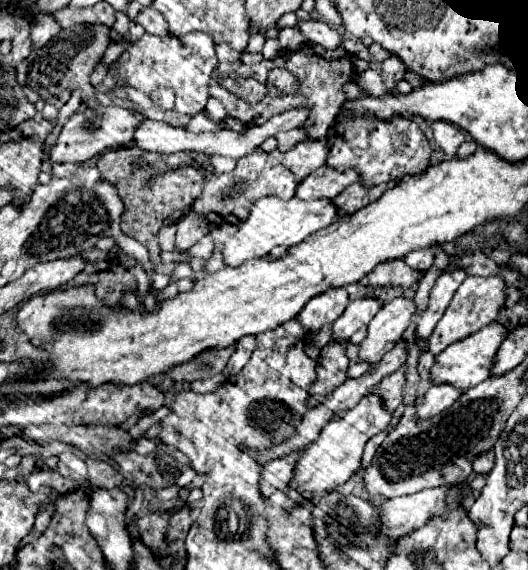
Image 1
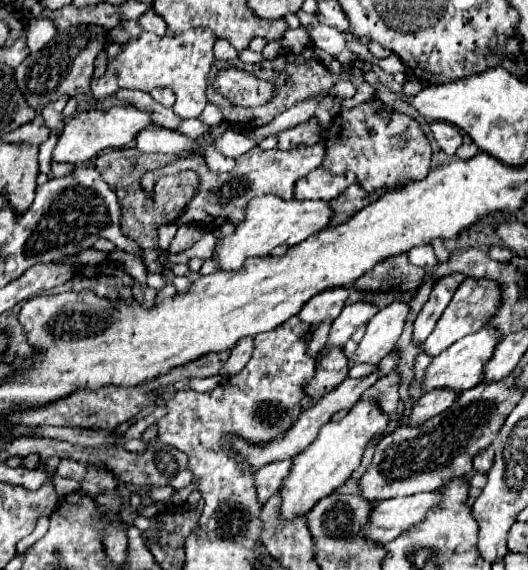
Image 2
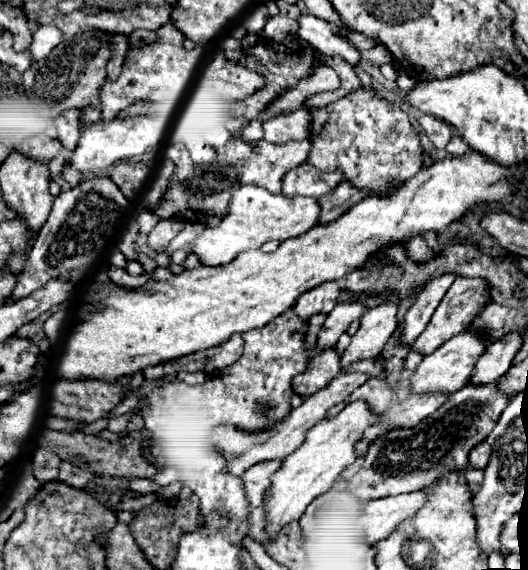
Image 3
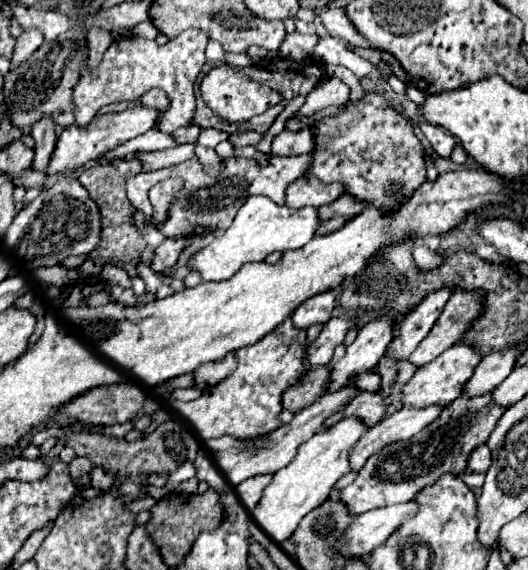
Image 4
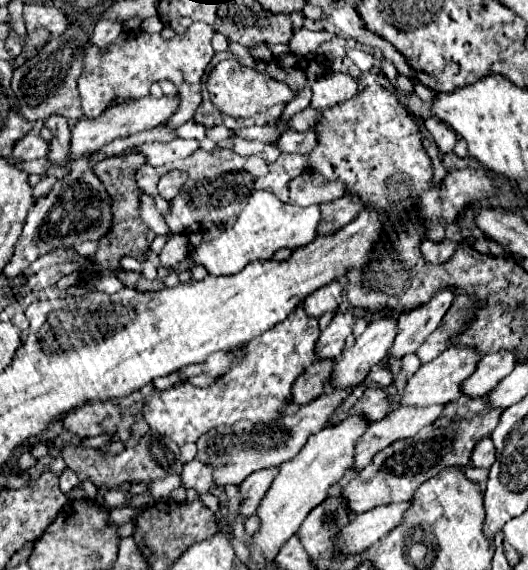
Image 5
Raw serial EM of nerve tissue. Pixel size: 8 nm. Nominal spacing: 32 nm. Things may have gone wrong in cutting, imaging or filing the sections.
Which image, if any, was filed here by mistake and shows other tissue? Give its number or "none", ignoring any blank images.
none

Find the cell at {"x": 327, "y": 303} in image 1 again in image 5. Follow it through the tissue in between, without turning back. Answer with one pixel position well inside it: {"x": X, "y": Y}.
{"x": 328, "y": 300}

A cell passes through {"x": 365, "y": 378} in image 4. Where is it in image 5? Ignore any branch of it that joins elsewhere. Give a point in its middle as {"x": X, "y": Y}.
{"x": 381, "y": 376}

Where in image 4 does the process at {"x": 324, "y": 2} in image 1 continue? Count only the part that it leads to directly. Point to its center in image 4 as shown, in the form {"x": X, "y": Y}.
{"x": 335, "y": 19}

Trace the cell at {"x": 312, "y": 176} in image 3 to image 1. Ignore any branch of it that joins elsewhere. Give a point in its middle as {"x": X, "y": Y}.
{"x": 325, "y": 184}

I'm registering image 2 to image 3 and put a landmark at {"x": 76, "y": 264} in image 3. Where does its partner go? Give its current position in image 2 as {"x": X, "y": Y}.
{"x": 55, "y": 252}

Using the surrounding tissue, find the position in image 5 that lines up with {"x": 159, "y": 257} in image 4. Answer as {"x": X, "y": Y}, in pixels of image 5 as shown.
{"x": 169, "y": 249}

